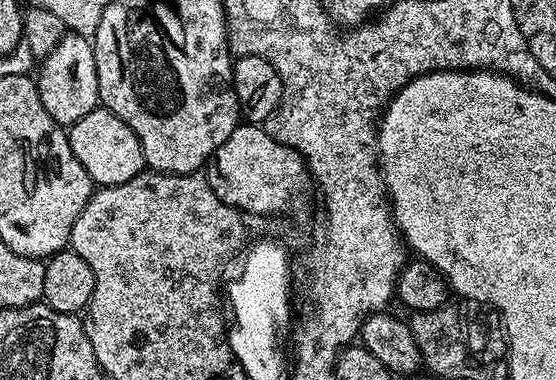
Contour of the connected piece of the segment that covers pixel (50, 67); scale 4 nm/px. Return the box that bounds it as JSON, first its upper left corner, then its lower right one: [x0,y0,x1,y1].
[35,34,100,127]

